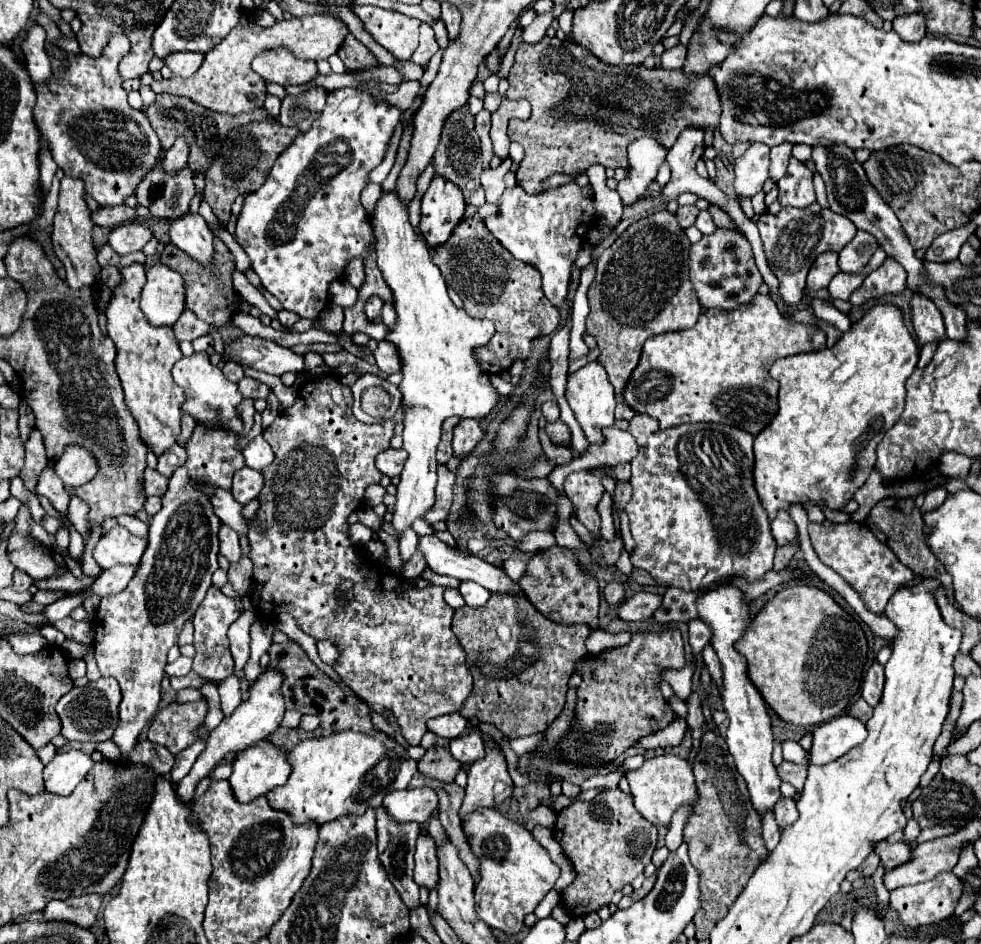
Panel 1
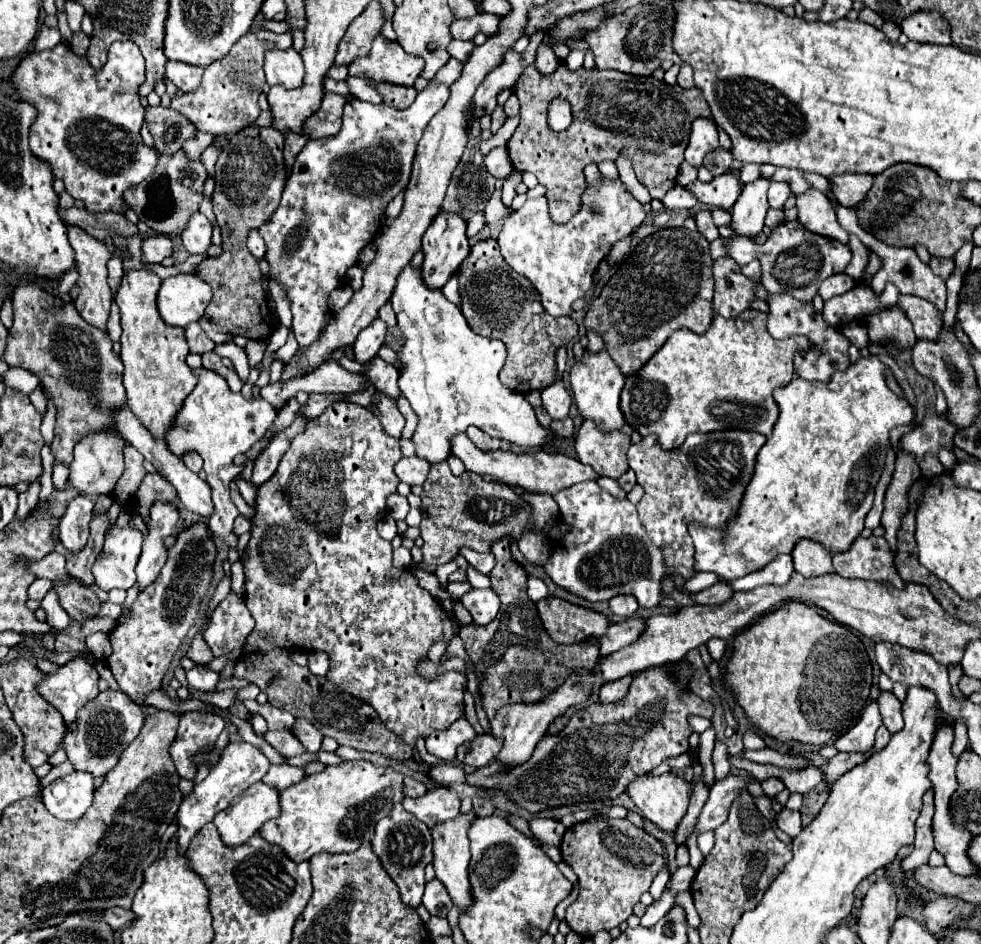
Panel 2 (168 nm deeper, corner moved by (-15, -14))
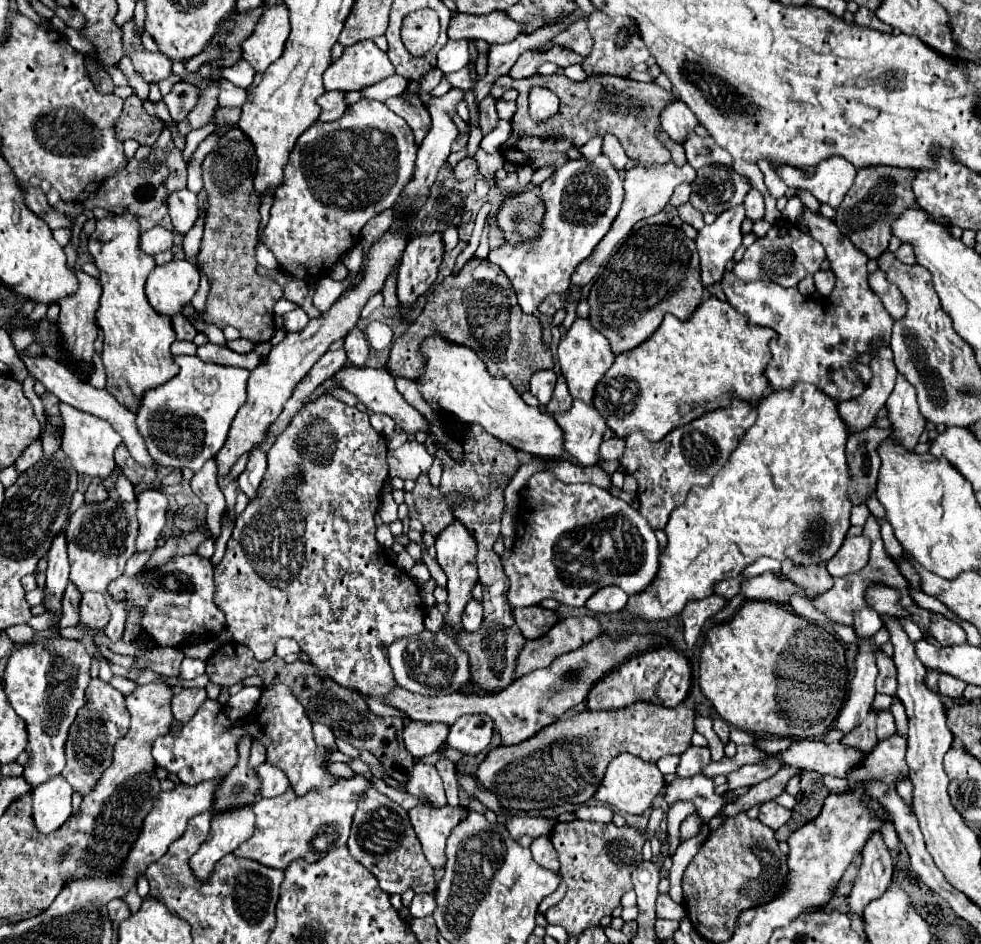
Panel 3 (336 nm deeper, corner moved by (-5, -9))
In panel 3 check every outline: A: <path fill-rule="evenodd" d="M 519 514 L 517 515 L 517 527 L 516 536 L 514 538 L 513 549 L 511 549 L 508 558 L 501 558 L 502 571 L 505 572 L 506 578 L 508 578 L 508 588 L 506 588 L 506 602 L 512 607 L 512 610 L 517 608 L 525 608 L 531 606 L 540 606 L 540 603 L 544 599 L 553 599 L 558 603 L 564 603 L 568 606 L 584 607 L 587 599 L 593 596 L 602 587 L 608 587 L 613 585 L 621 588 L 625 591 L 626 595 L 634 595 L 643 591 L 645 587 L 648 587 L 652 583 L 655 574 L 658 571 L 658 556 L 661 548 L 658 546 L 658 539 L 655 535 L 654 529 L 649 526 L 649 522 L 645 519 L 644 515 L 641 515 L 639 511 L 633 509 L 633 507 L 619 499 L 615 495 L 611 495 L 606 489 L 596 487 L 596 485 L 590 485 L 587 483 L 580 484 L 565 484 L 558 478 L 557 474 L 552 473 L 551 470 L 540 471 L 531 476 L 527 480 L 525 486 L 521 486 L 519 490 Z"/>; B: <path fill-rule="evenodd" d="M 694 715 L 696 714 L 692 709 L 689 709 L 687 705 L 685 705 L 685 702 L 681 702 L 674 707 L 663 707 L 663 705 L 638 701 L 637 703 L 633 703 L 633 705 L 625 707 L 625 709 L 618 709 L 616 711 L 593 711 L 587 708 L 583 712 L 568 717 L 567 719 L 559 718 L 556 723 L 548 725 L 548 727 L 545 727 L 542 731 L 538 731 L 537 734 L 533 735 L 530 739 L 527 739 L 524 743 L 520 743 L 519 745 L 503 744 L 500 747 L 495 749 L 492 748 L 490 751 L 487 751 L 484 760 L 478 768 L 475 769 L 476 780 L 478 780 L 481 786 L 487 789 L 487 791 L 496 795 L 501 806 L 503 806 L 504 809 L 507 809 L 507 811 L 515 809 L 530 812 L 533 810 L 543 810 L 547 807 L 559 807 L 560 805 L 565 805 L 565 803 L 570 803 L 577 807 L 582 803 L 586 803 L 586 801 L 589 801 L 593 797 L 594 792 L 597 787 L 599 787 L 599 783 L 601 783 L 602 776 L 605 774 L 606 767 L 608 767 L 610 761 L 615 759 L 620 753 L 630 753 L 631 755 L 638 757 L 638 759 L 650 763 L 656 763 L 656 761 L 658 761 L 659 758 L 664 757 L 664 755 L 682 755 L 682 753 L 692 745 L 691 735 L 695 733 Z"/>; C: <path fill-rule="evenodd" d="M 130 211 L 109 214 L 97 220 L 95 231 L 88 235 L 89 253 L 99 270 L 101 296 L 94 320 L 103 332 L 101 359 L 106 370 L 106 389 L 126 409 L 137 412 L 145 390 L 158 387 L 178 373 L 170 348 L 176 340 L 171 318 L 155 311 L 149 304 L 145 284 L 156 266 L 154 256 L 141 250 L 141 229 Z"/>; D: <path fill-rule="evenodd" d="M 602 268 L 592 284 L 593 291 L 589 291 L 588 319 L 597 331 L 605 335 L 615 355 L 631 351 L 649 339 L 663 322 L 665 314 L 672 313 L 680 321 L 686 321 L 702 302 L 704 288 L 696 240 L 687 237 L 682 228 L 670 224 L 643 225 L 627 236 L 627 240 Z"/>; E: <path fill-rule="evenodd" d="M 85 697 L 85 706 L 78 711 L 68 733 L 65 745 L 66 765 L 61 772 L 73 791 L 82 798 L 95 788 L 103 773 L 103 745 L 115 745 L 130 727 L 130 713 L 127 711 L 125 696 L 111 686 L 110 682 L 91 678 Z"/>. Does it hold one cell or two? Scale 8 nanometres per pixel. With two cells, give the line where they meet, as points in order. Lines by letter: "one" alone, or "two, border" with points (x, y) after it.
A: one
B: one
C: one
D: one
E: one

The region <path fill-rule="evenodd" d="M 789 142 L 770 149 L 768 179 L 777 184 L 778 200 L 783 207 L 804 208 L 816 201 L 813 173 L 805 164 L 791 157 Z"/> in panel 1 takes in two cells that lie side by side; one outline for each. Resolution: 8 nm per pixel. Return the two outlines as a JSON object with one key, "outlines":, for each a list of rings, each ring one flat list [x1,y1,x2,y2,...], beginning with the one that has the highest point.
{"outlines":[[[789,142,780,143,780,145,770,149,768,167,768,179,773,183,779,182,779,180,786,174,789,160,793,149,793,144]],[[791,157,786,174,777,182,778,200,783,207,804,208,816,201,813,173,805,164]]]}

